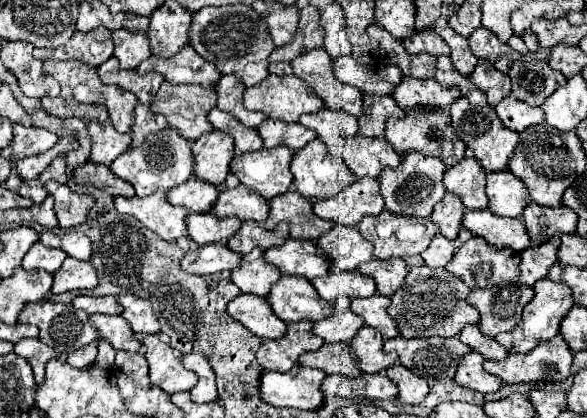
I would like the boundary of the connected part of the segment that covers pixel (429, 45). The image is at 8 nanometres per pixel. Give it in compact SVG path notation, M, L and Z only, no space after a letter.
M414 29L414 33L410 37L406 37L402 41L404 49L408 53L430 53L434 57L440 57L440 55L448 55L450 53L450 47L442 41L442 37L434 31L434 29Z

